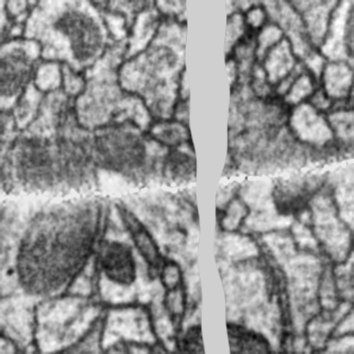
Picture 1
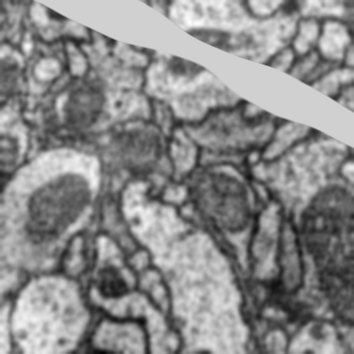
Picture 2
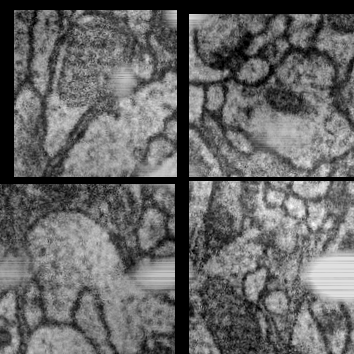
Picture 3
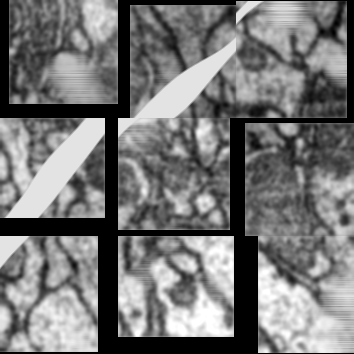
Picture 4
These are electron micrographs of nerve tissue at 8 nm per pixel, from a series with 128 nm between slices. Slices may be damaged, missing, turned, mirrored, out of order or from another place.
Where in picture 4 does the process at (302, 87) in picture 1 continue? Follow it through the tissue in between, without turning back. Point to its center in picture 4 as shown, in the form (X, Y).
(307, 32)

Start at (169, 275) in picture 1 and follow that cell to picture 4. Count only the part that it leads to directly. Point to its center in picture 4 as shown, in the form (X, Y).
(166, 244)

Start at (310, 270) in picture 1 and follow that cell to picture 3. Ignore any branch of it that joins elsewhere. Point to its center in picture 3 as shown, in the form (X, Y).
(45, 31)

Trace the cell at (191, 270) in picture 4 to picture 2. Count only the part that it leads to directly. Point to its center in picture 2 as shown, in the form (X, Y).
(152, 282)

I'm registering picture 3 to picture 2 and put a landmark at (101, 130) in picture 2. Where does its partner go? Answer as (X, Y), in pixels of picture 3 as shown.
(34, 189)

